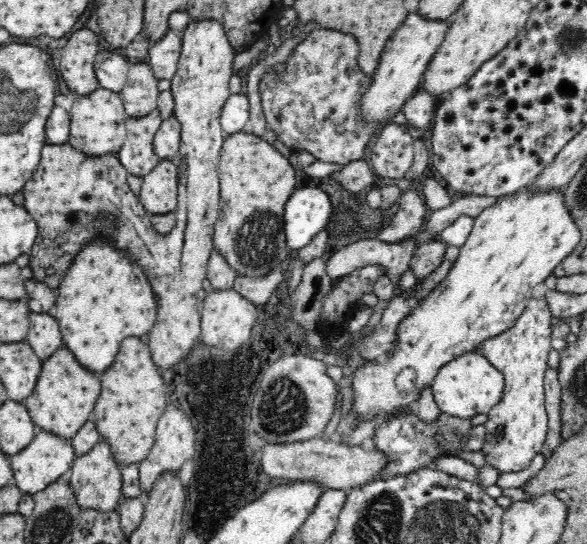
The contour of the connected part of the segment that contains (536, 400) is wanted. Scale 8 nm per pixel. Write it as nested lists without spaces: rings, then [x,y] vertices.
[[[545,296],[531,298],[513,327],[481,342],[483,356],[505,378],[503,397],[487,414],[489,419],[484,424],[487,435],[480,450],[485,454],[486,464],[493,465],[501,474],[527,469],[534,457],[542,453],[548,433],[543,379],[548,368],[547,354],[551,348],[554,318]]]

